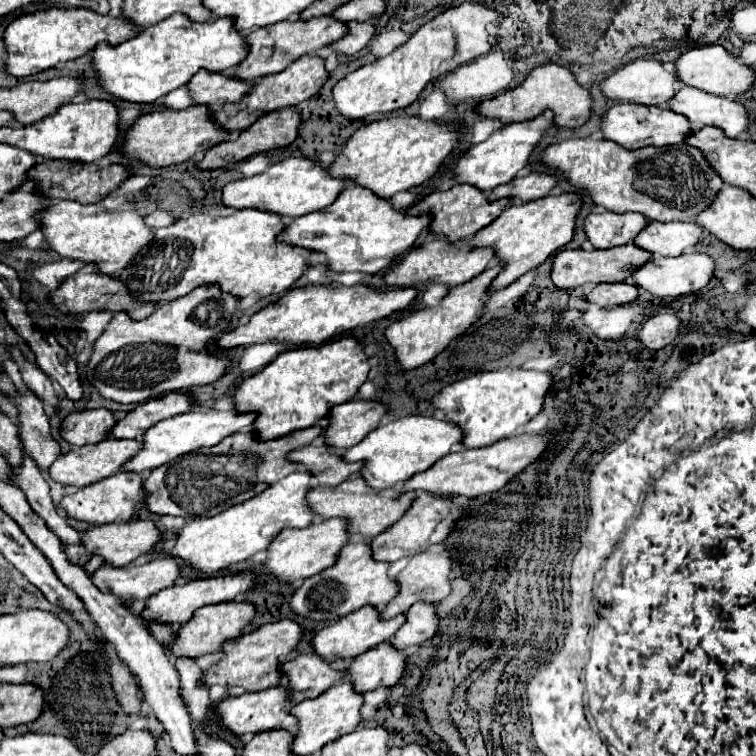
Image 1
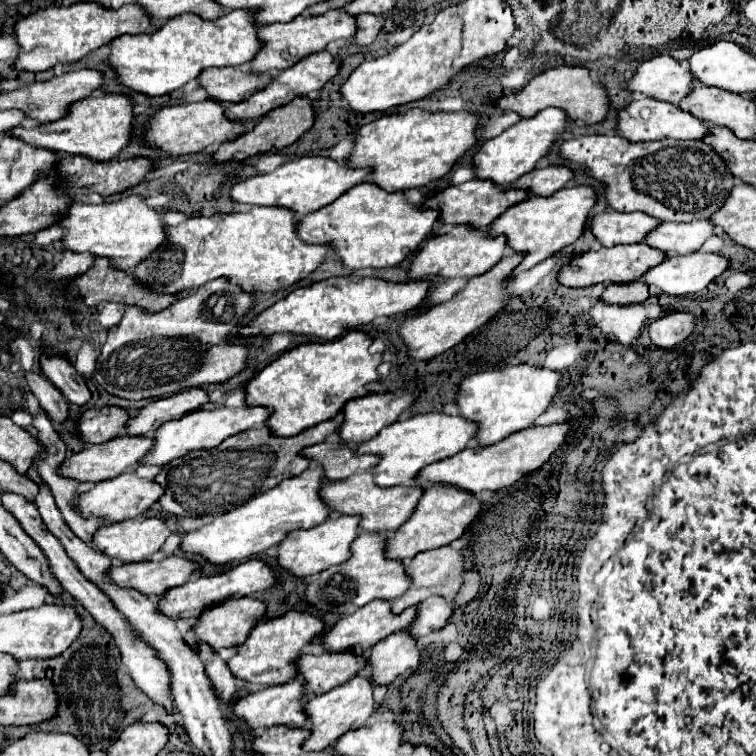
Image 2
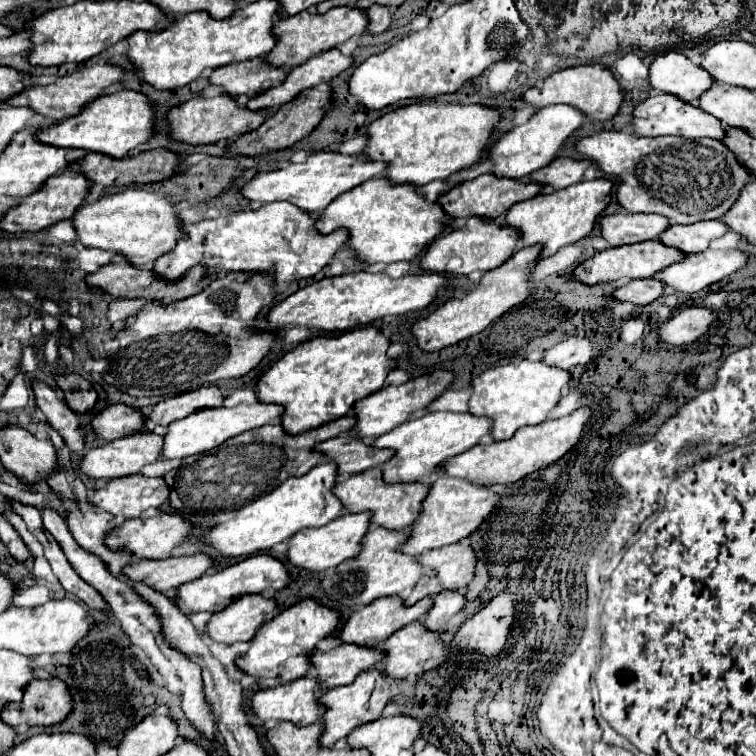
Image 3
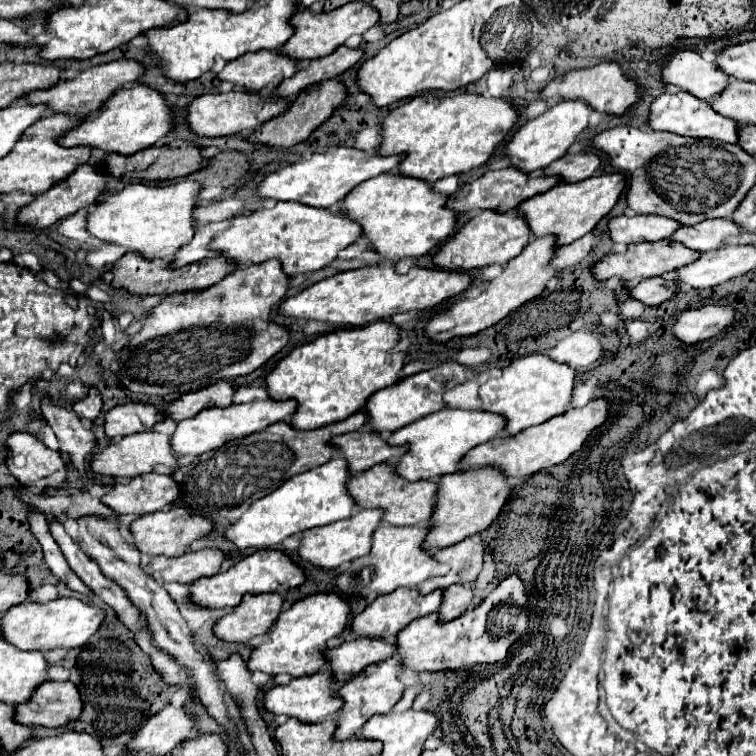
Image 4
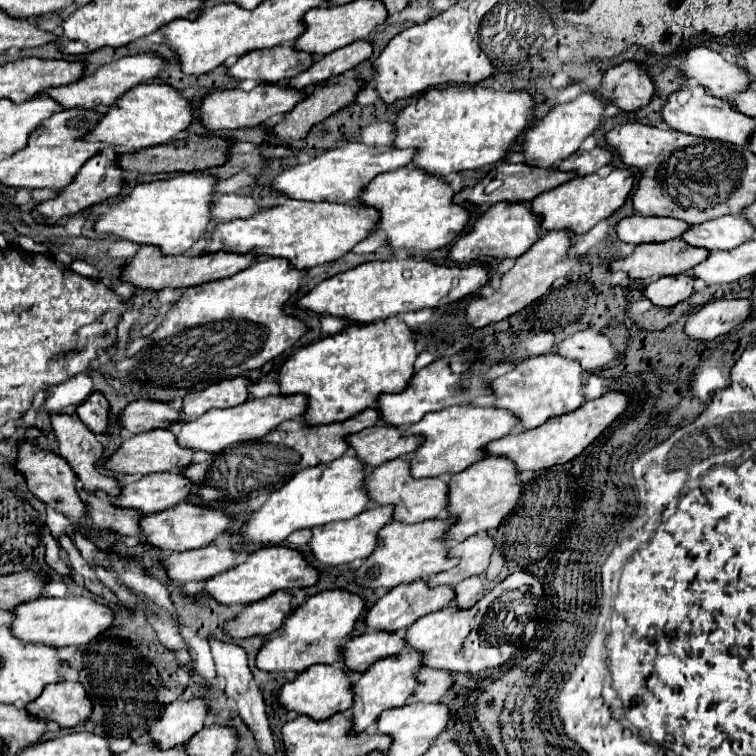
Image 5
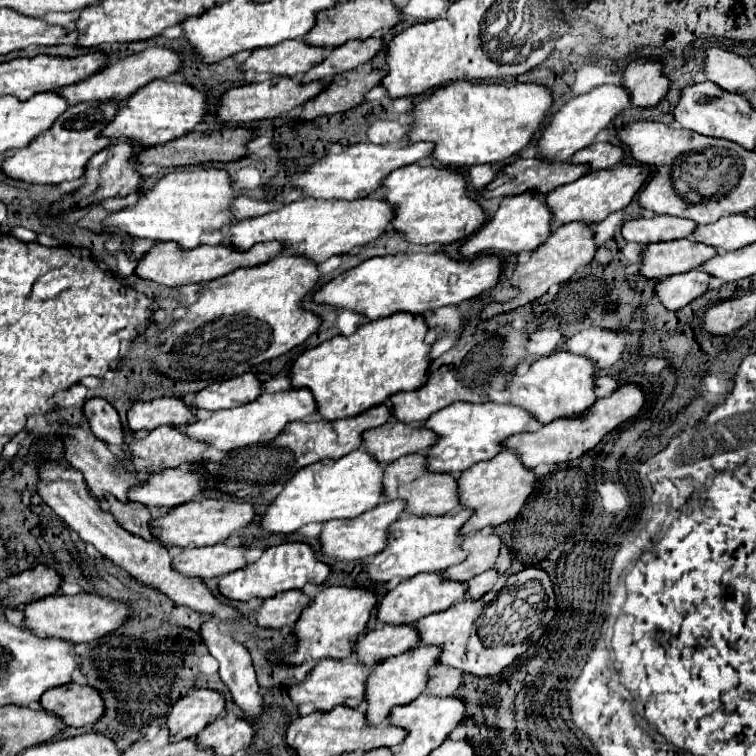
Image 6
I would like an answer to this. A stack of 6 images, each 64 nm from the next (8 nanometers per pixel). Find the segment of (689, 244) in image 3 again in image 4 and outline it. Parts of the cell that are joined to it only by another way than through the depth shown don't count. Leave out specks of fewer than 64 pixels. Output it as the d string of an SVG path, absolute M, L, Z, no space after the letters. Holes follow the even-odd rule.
M716 218L716 220L704 220L694 226L682 226L680 230L676 230L672 240L682 242L692 250L708 252L708 250L724 248L726 238L740 236L742 232L744 230L738 224L732 224L730 218Z

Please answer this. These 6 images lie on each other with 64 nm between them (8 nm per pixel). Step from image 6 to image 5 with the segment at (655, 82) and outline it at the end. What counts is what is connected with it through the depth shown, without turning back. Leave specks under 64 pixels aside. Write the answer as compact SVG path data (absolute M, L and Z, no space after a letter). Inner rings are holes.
M624 62L620 66L610 68L604 74L602 86L594 92L608 98L622 110L632 112L652 102L652 98L656 96L656 84L644 64Z

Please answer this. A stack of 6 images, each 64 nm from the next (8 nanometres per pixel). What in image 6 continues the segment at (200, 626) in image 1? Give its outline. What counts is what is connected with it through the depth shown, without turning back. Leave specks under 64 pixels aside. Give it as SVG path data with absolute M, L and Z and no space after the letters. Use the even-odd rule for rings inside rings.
M302 590L280 592L274 598L264 600L264 604L256 610L256 620L264 628L294 626L300 618L300 612L308 608L310 602L312 598L306 596Z

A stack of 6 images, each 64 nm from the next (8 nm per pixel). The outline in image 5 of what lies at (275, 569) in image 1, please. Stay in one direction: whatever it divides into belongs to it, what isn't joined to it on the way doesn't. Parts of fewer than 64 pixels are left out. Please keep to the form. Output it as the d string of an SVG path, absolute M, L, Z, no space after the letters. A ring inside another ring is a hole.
M374 506L364 510L360 516L352 518L352 520L340 520L336 524L324 524L320 528L314 528L312 532L312 540L310 540L310 550L314 554L316 560L324 562L324 564L348 564L360 558L368 558L374 550L376 550L376 540L378 540L378 532L384 524L388 524L392 520L392 506Z

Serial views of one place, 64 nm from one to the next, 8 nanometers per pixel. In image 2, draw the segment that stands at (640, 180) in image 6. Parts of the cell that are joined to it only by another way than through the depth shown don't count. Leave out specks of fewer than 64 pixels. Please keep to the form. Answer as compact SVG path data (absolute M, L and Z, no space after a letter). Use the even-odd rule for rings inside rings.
M572 186L558 190L552 196L530 196L528 200L508 208L502 216L498 216L492 222L492 236L506 234L508 246L512 246L516 252L526 252L526 258L522 260L520 268L512 272L512 276L532 268L534 264L576 242L586 230L588 214L596 206L598 196L600 192L596 186Z

